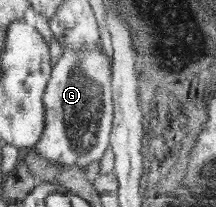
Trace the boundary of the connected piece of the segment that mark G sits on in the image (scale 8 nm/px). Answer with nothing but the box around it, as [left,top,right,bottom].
[32,45,113,169]

